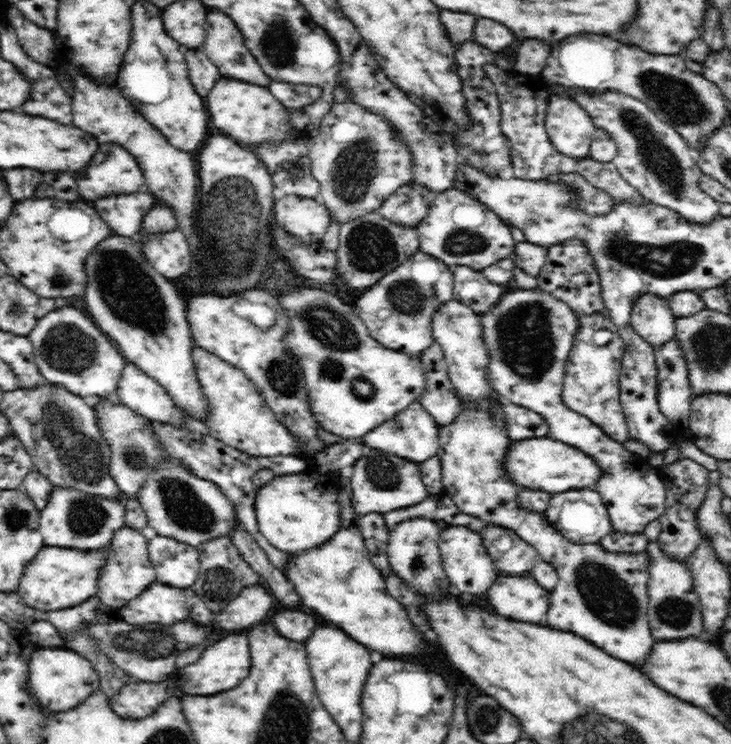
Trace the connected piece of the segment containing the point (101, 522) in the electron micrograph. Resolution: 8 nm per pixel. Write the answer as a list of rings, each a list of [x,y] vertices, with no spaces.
[[[76,485],[54,486],[52,492],[49,492],[45,507],[40,510],[40,528],[44,537],[44,544],[82,549],[95,549],[110,544],[116,532],[127,526],[127,508],[124,502],[125,498],[88,492],[86,489],[76,487]]]

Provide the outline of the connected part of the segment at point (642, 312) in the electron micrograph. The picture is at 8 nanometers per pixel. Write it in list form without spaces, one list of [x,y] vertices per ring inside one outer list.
[[[640,293],[631,302],[629,315],[633,329],[653,346],[676,337],[676,315],[658,293]]]

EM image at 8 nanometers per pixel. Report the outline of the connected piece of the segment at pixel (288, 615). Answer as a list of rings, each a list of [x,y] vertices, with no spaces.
[[[297,607],[286,608],[276,612],[270,618],[270,624],[274,626],[274,630],[290,640],[304,642],[312,629],[316,627],[316,620],[310,614],[300,611]]]

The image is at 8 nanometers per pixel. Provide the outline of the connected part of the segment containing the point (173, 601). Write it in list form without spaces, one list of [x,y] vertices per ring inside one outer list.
[[[156,582],[148,588],[148,592],[140,594],[124,608],[120,608],[120,619],[132,626],[146,624],[174,624],[189,618],[186,593],[183,588],[162,586]]]

